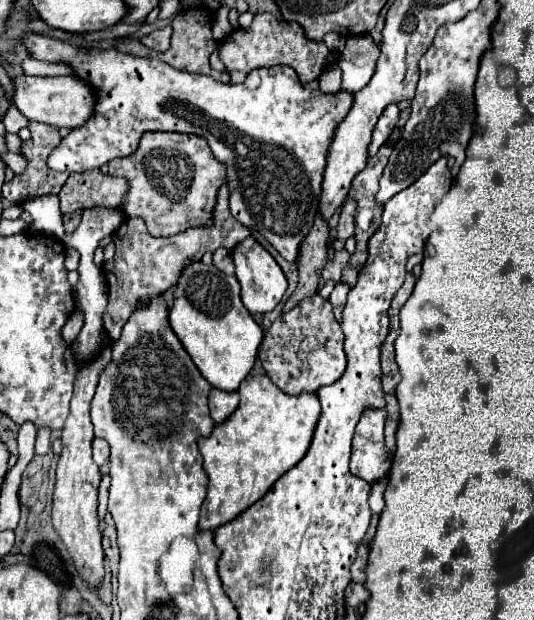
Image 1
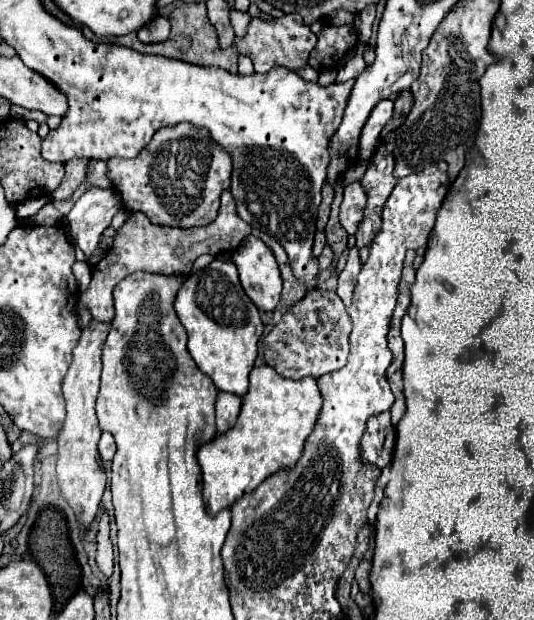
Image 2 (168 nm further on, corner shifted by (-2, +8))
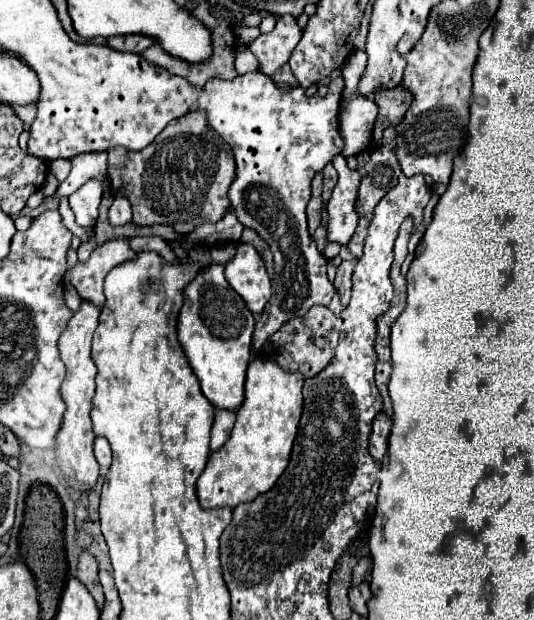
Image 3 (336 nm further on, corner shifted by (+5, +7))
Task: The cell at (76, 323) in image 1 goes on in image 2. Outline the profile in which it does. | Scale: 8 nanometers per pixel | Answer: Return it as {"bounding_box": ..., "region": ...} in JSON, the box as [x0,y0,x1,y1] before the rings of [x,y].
{"bounding_box":[79,190,251,322],"region":[[[229,190],[221,194],[221,208],[219,216],[215,222],[203,228],[163,228],[163,226],[153,226],[143,212],[129,212],[125,224],[117,230],[113,250],[105,254],[105,258],[95,264],[93,274],[91,274],[91,284],[85,290],[85,296],[81,298],[79,306],[89,310],[93,320],[99,322],[111,322],[115,318],[115,306],[113,306],[113,288],[127,278],[129,274],[143,270],[149,274],[183,274],[187,276],[191,272],[193,262],[201,254],[213,254],[217,256],[219,252],[233,252],[245,236],[251,234],[251,228],[247,222],[243,222],[237,212],[235,212],[235,200]]]}

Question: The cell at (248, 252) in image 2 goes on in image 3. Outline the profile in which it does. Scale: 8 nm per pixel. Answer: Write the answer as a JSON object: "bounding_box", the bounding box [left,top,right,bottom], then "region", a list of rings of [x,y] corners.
{"bounding_box":[226,243,272,317],"region":[[[238,243],[234,259],[226,265],[226,281],[258,317],[272,295],[272,285],[264,261],[252,245]]]}

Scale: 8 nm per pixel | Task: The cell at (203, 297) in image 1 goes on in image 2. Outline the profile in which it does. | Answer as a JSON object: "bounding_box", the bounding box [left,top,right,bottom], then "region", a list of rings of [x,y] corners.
{"bounding_box":[175,260,263,396],"region":[[[213,260],[209,268],[189,274],[175,298],[175,312],[189,336],[189,352],[219,390],[243,396],[249,386],[249,372],[257,358],[257,342],[263,334],[263,322],[257,306],[241,288],[237,266],[233,262]]]}

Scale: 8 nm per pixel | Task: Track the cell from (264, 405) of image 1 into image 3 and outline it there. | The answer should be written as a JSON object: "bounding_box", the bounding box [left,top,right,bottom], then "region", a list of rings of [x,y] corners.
{"bounding_box":[196,359,304,509],"region":[[[254,359],[248,369],[246,369],[246,399],[242,407],[238,409],[234,429],[230,433],[230,439],[220,451],[214,451],[206,463],[204,473],[200,475],[196,483],[198,491],[198,501],[204,509],[214,509],[214,507],[236,507],[240,503],[250,503],[258,495],[270,491],[278,477],[284,473],[288,461],[290,461],[290,451],[292,443],[298,431],[298,421],[302,413],[302,383],[304,377],[300,373],[286,373],[280,369],[278,363],[264,361],[264,359]]]}

